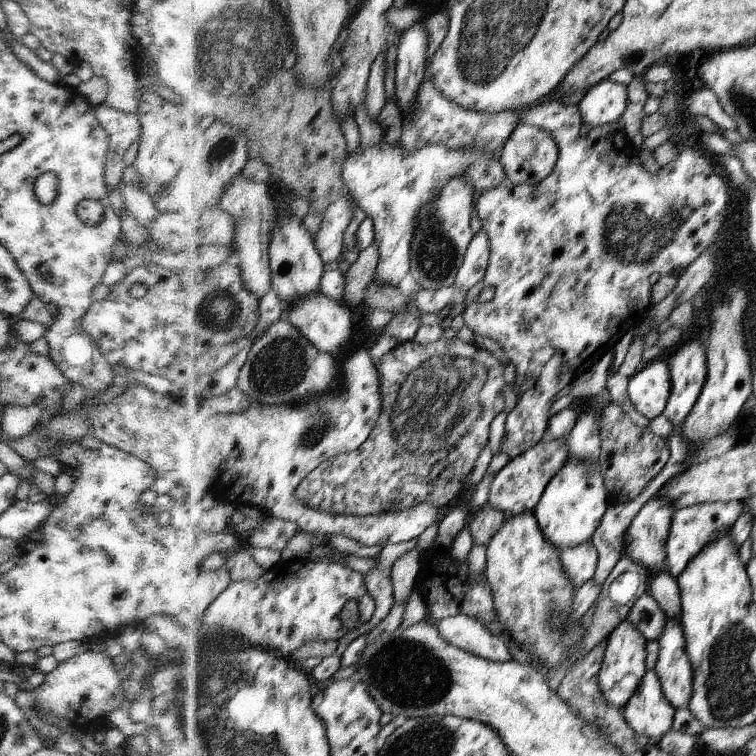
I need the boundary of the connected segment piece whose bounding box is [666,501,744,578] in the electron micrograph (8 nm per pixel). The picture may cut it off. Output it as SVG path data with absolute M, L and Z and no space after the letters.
M731 501L728 503L714 502L714 503L702 503L697 505L692 505L689 507L684 507L678 509L673 518L671 524L671 529L669 530L668 538L668 562L666 564L667 571L674 577L677 578L678 575L682 574L686 568L692 562L692 559L701 553L701 550L709 545L711 541L716 541L718 537L721 537L722 533L730 531L732 526L736 523L736 520L740 517L740 514L744 510L744 502Z

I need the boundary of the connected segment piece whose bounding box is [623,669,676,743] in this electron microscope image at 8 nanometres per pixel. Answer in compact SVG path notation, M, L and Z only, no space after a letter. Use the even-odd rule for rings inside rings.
M648 669L638 690L624 706L626 722L638 736L648 736L657 743L673 725L676 710L661 687L661 679L654 669Z

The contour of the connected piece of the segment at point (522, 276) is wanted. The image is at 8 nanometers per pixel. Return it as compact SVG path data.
M551 95L540 102L534 102L534 104L520 108L521 123L540 127L541 130L548 132L556 140L560 152L557 165L549 177L536 185L526 183L514 185L508 178L505 178L498 187L480 193L476 197L476 215L482 221L482 229L489 239L489 264L483 279L484 286L493 286L496 294L492 300L485 303L479 303L475 299L466 306L461 314L462 320L464 320L463 326L470 328L475 335L486 336L486 338L492 338L492 340L498 342L500 348L506 354L506 361L512 363L515 368L510 381L518 386L517 401L506 417L505 435L500 445L500 452L507 455L510 460L548 438L547 429L551 417L550 406L552 406L554 396L566 385L584 374L603 354L606 354L608 348L613 348L618 342L618 334L626 334L628 328L638 327L646 319L646 310L652 308L650 306L650 298L652 298L650 276L654 274L657 278L661 278L674 276L676 270L686 272L690 265L693 265L707 249L712 247L712 242L716 240L716 236L718 236L718 232L720 232L720 228L726 220L726 214L730 210L730 204L732 204L728 184L724 182L724 178L720 174L714 172L714 162L712 162L710 156L706 156L708 152L697 145L692 148L684 148L674 162L672 161L661 167L657 175L651 175L643 168L643 162L639 159L638 151L626 145L626 134L622 130L620 122L593 127L586 136L580 137L582 119L578 104L564 106L560 98Z

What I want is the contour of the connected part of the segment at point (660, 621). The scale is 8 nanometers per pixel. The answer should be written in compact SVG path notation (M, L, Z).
M644 593L633 604L627 619L642 631L648 641L659 640L668 620L666 613L650 593Z

